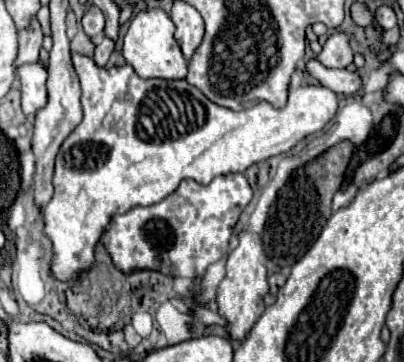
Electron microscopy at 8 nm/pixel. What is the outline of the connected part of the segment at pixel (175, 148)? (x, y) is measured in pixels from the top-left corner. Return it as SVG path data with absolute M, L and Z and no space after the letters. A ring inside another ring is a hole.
M72 54L72 62L82 86L80 102L84 118L60 146L54 172L54 196L42 208L46 222L44 232L54 244L52 274L58 280L78 278L80 270L88 270L88 266L92 266L94 246L100 240L100 226L104 226L112 214L124 214L136 206L156 204L172 194L184 178L192 178L206 186L214 176L244 172L256 162L288 152L302 138L320 132L338 110L336 92L322 84L308 84L300 88L290 86L284 108L274 108L270 102L258 102L250 108L234 112L210 102L186 80L144 80L128 64L118 68L98 68L92 58L80 54ZM186 110L196 112L196 130L180 130L180 112L188 114Z

